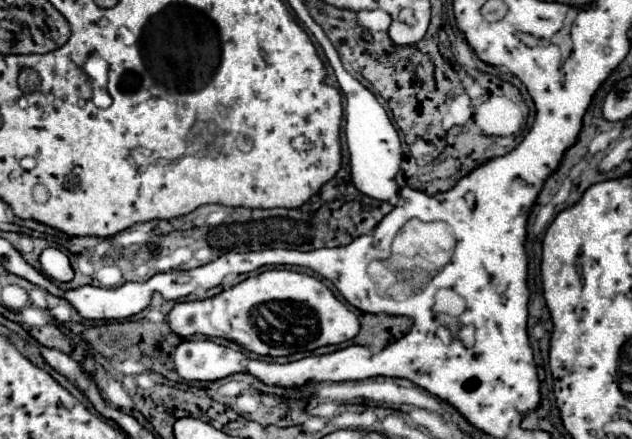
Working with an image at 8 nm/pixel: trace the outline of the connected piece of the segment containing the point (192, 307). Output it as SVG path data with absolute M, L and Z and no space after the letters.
M289 269L263 271L211 299L181 301L169 311L167 323L171 331L181 337L197 333L223 337L239 343L247 351L269 357L337 345L351 341L359 333L359 319L355 313L351 313L323 281Z

